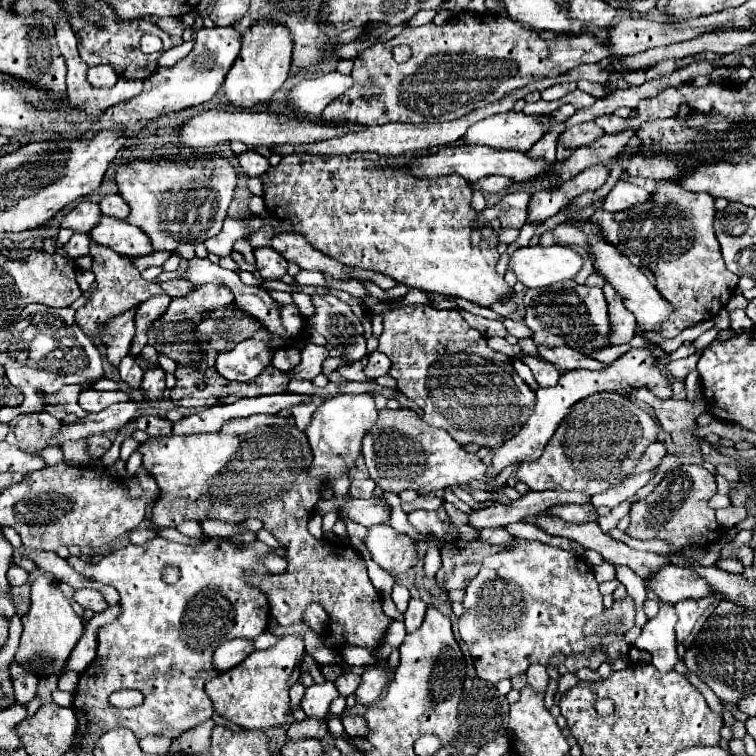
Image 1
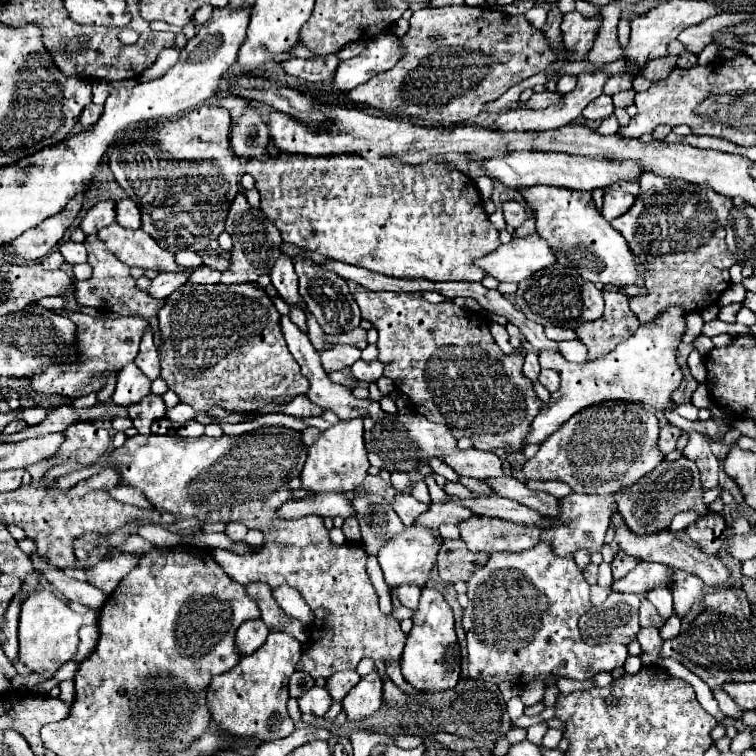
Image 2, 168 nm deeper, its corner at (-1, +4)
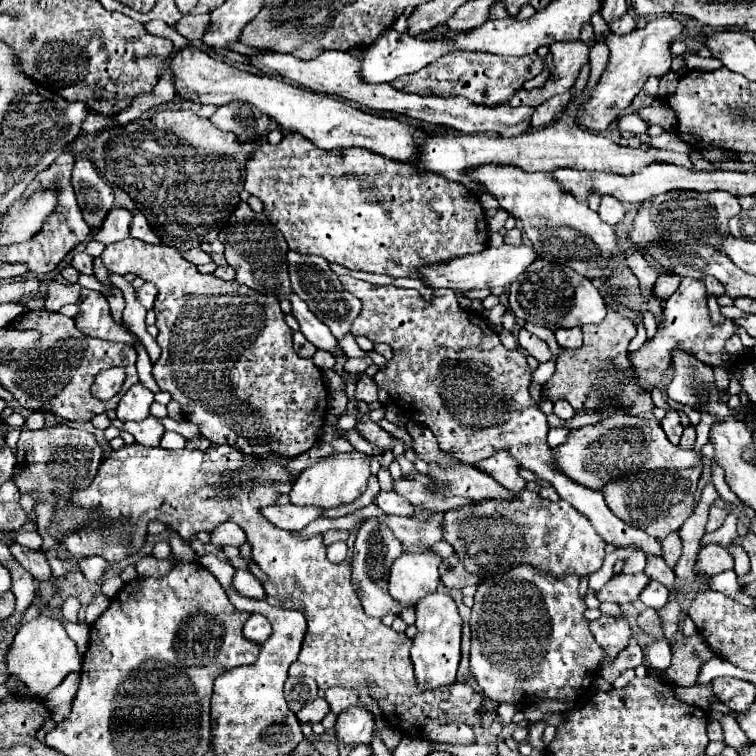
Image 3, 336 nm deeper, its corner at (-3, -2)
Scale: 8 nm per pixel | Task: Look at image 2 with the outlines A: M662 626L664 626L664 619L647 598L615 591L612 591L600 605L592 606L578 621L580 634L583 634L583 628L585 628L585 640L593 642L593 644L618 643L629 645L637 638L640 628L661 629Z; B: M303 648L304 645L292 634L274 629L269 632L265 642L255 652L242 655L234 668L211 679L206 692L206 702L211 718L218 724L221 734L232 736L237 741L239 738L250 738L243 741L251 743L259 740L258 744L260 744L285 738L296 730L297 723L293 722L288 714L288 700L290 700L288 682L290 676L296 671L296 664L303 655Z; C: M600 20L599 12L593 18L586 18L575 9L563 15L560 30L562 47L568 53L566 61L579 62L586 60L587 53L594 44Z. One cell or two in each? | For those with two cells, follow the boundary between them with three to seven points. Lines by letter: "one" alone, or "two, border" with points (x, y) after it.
A: two, border (641, 596), (637, 610), (638, 621), (641, 627)
B: one
C: one

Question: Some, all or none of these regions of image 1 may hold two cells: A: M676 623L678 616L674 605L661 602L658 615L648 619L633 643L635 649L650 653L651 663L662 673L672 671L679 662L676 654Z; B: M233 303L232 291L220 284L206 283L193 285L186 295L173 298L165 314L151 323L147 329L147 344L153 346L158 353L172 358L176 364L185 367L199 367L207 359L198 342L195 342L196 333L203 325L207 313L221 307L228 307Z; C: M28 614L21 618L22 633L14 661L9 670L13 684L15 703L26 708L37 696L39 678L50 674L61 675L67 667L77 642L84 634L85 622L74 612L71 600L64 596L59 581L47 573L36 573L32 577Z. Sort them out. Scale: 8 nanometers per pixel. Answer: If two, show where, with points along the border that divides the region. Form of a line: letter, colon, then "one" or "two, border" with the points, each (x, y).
A: one
B: one
C: two, border (14, 661), (24, 669), (31, 671), (38, 678)

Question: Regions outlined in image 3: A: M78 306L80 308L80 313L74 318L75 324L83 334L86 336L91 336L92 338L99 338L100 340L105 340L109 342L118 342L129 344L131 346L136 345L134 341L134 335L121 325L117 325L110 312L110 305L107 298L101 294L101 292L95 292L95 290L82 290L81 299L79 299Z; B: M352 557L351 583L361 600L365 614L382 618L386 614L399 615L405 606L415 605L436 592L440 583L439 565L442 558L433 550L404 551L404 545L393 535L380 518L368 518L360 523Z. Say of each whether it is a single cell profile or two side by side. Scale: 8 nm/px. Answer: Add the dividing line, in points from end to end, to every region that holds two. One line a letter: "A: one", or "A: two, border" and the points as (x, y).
A: one
B: two, border (403, 550), (387, 571), (386, 590), (404, 606)

